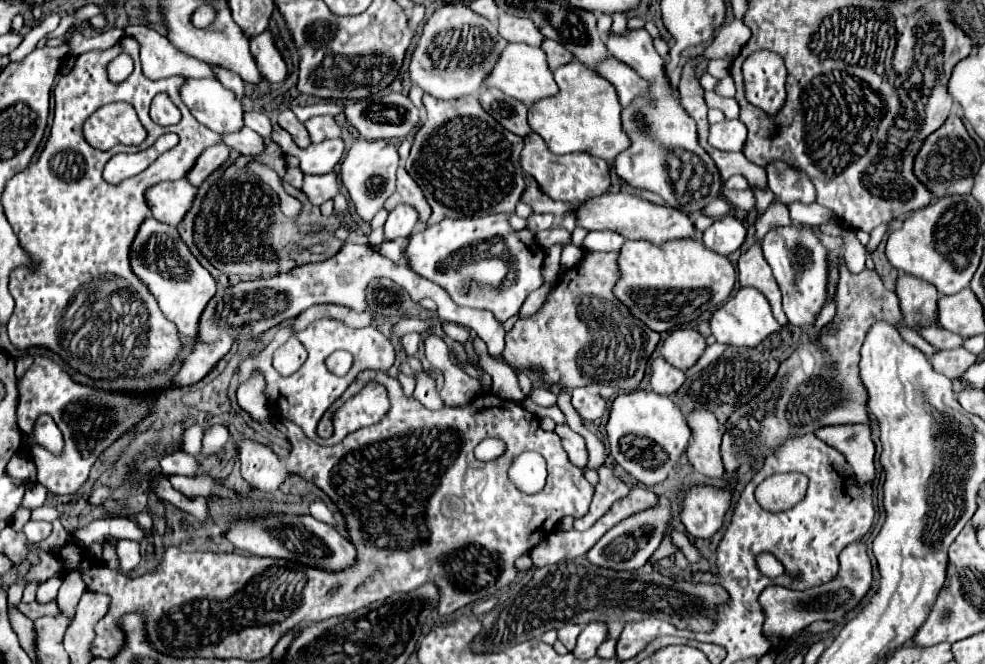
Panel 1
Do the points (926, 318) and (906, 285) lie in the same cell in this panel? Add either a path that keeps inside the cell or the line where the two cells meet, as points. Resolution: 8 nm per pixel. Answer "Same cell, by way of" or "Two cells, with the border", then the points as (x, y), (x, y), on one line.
Same cell, by way of (913, 311)

